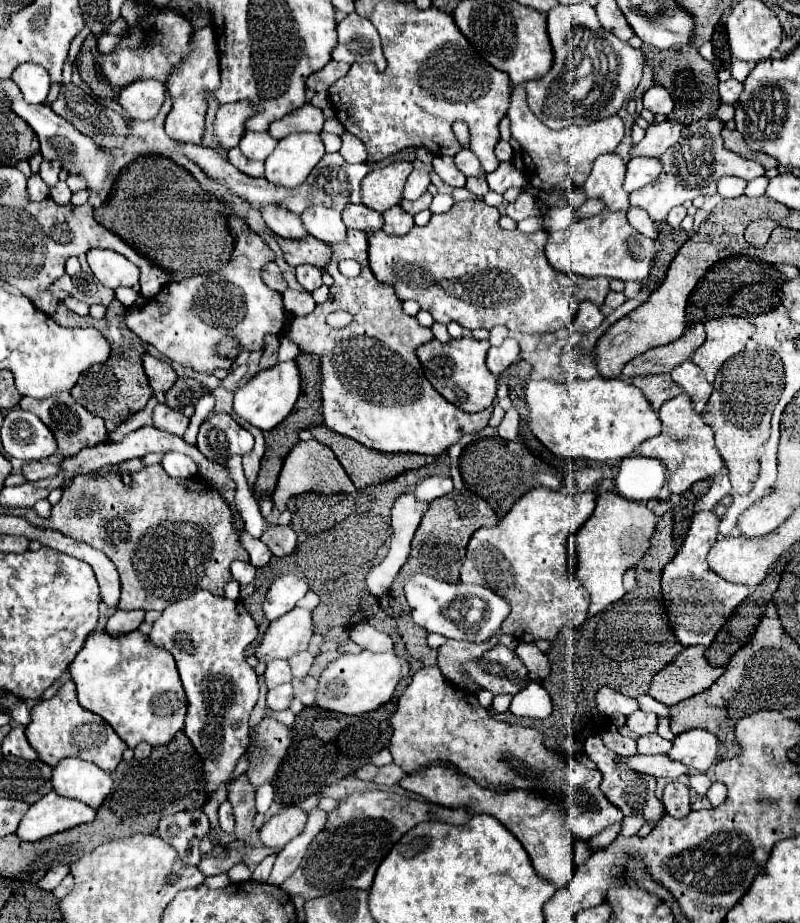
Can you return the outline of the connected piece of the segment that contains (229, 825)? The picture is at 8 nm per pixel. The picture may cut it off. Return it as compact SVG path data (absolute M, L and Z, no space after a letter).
M225 800L225 802L219 806L219 826L221 826L221 830L227 832L227 834L233 834L233 830L235 830L235 820L233 820L233 810L231 810L229 800Z

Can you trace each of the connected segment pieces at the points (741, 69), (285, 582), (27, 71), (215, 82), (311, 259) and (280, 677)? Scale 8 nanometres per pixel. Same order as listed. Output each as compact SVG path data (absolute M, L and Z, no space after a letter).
M733 60L733 64L731 64L731 76L735 78L735 80L739 80L739 82L743 82L745 78L747 78L747 74L749 74L749 64L747 62L741 62L741 60Z
M293 574L277 576L263 602L263 612L267 620L277 620L283 614L291 612L295 604L307 594L307 590L309 590L307 582L299 576L293 576Z
M21 64L11 80L21 88L23 98L29 104L43 104L51 88L49 72L39 64Z
M205 26L205 28L195 30L189 54L183 58L183 62L167 78L167 88L173 96L173 108L165 120L167 136L171 136L173 140L181 140L181 142L201 144L205 112L207 112L205 94L215 90L217 86L219 86L219 58L217 58L215 34L213 34L211 26Z
M307 236L305 240L277 238L277 242L283 248L283 254L285 254L285 260L289 266L313 264L317 268L323 268L331 256L331 248L313 236Z
M271 660L265 670L265 684L267 688L275 688L279 684L291 682L291 668L287 660Z

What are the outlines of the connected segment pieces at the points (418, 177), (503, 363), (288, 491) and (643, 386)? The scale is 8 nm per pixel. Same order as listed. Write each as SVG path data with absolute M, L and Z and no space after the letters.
M415 168L409 178L407 178L407 184L405 184L405 198L407 200L417 200L423 192L427 192L427 186L431 184L431 176L427 170L421 170L421 168Z
M505 338L501 346L497 346L497 348L491 346L489 348L489 352L487 352L487 368L495 376L499 376L501 372L505 372L517 360L517 356L519 356L519 344L517 344L517 340Z
M317 440L309 442L299 442L285 458L277 488L273 492L273 504L279 512L285 512L287 500L291 496L303 494L303 492L321 492L321 494L351 494L355 492L355 486L347 472L343 470L341 462L335 458L333 450L329 446L323 446Z
M669 374L639 376L639 378L633 378L633 384L645 394L645 398L653 406L653 410L659 410L663 402L667 402L683 392L683 390L679 390L679 386L675 386L675 382L671 382Z

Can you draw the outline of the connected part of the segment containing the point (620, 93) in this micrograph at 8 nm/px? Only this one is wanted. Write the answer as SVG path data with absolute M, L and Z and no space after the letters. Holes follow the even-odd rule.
M587 2L555 6L547 14L547 32L555 56L553 66L543 78L527 82L527 102L535 116L551 130L561 130L569 124L587 124L617 114L623 102L633 96L641 80L645 66L641 50L635 50L627 42L607 34L607 30L599 26L593 6ZM569 48L587 50L593 66L585 78L577 78L573 84L569 84Z

